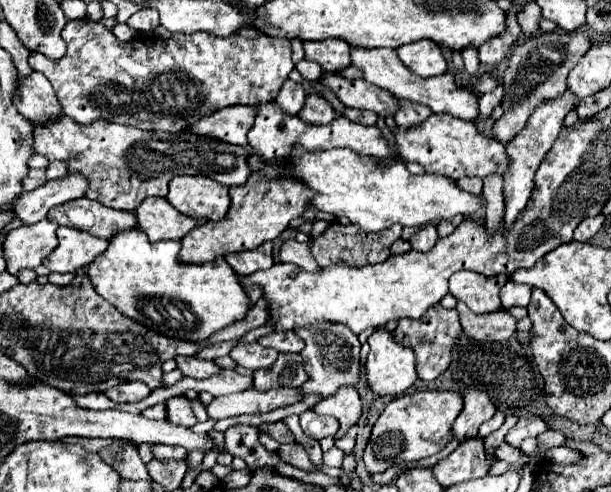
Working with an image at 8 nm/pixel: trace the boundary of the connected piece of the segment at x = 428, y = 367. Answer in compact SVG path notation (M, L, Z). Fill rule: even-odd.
M440 303L430 307L426 311L426 315L422 315L420 319L400 319L398 327L396 327L396 339L408 347L414 349L416 353L416 371L418 377L424 381L432 381L436 379L444 369L448 369L452 357L450 351L456 345L456 339L460 335L462 327L458 323L458 311L456 309L444 309Z

